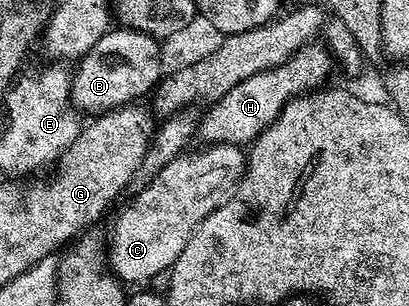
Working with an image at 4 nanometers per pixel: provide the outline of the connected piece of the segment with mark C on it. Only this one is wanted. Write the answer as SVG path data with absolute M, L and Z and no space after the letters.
M213 144L201 149L201 152L185 151L174 158L174 162L162 166L154 179L138 195L131 197L127 201L129 204L117 214L116 221L112 224L112 233L106 239L106 264L118 281L128 286L140 286L143 285L140 284L143 280L152 280L159 272L167 273L178 254L186 250L186 242L190 242L194 230L198 230L201 222L214 214L218 206L225 204L236 189L240 175L244 173L245 149L239 144Z

